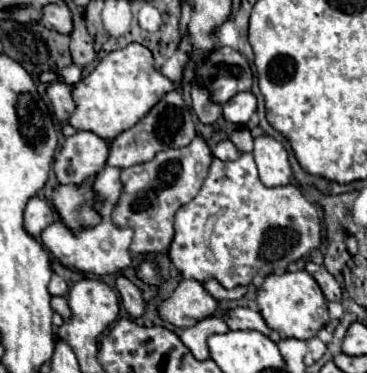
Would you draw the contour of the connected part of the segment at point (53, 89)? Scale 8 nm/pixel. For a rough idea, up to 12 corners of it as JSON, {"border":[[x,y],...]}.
{"border":[[53,81],[47,97],[59,121],[75,111],[71,87]]}

